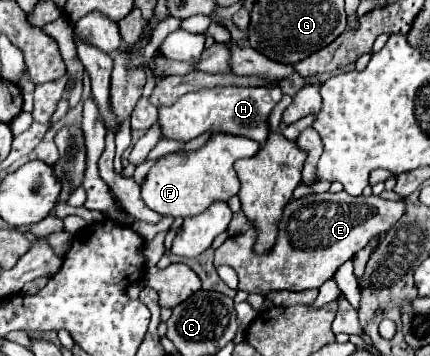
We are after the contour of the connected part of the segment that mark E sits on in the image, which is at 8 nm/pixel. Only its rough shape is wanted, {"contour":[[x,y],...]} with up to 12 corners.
{"contour":[[292,200],[270,254],[254,228],[214,266],[244,292],[320,288],[406,212],[404,200]]}

